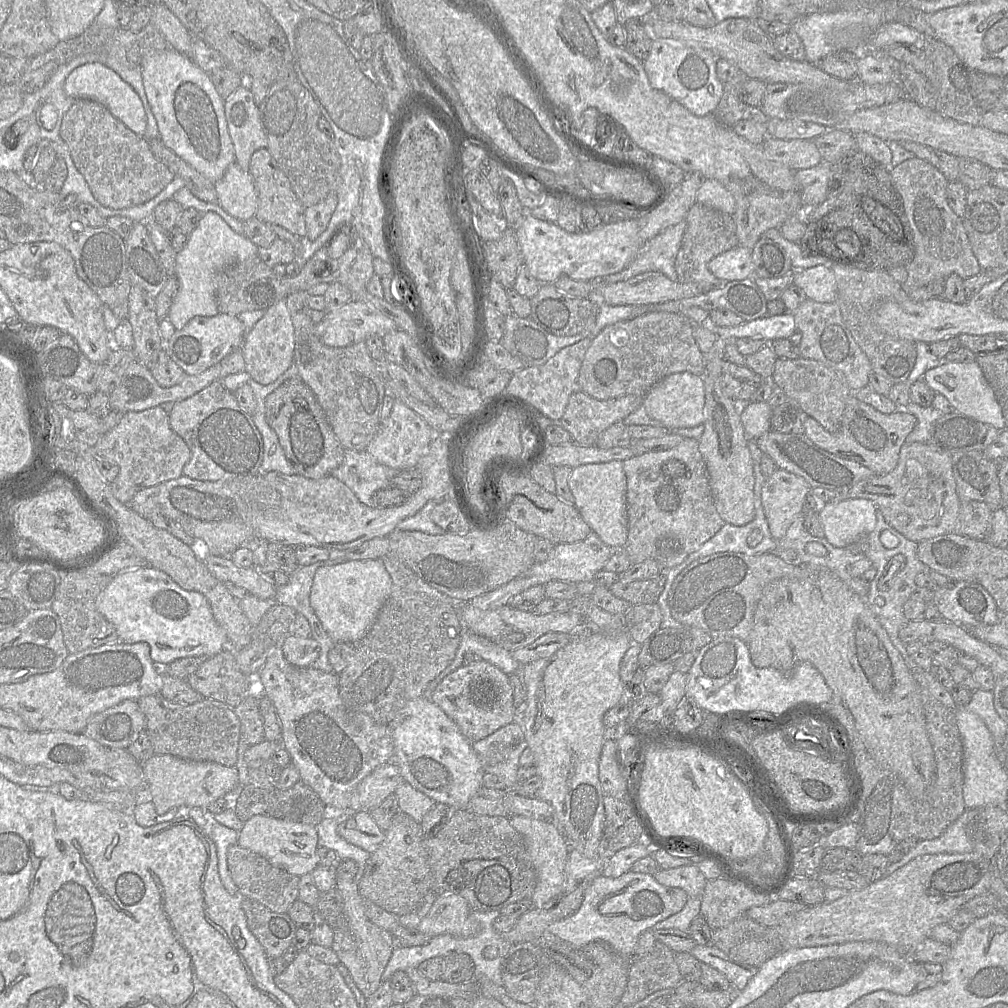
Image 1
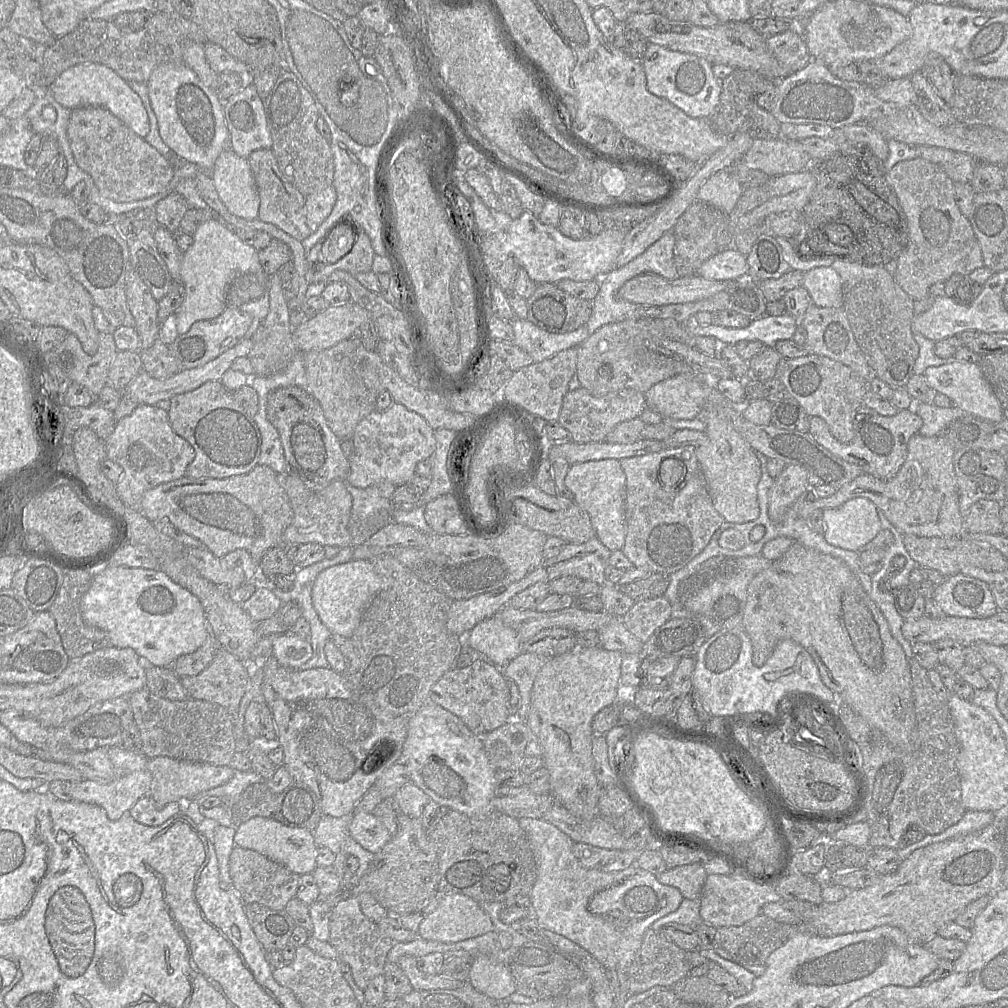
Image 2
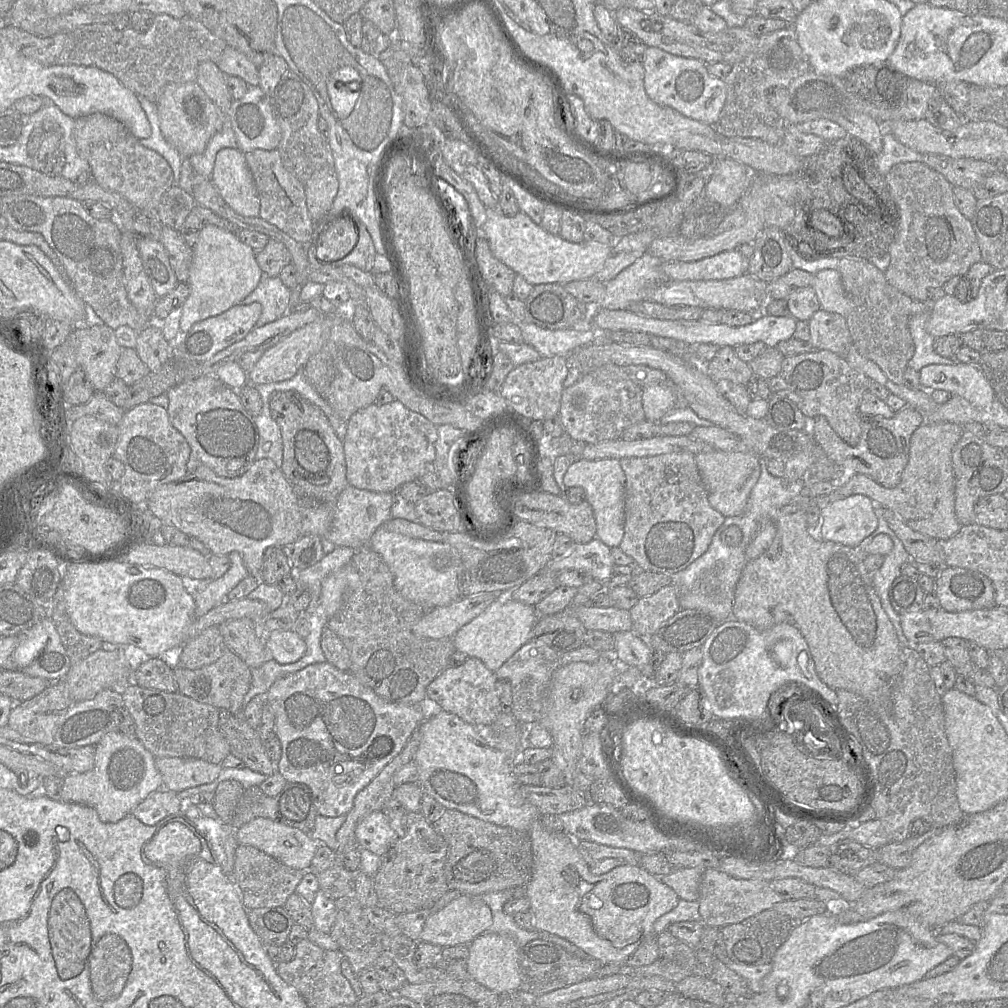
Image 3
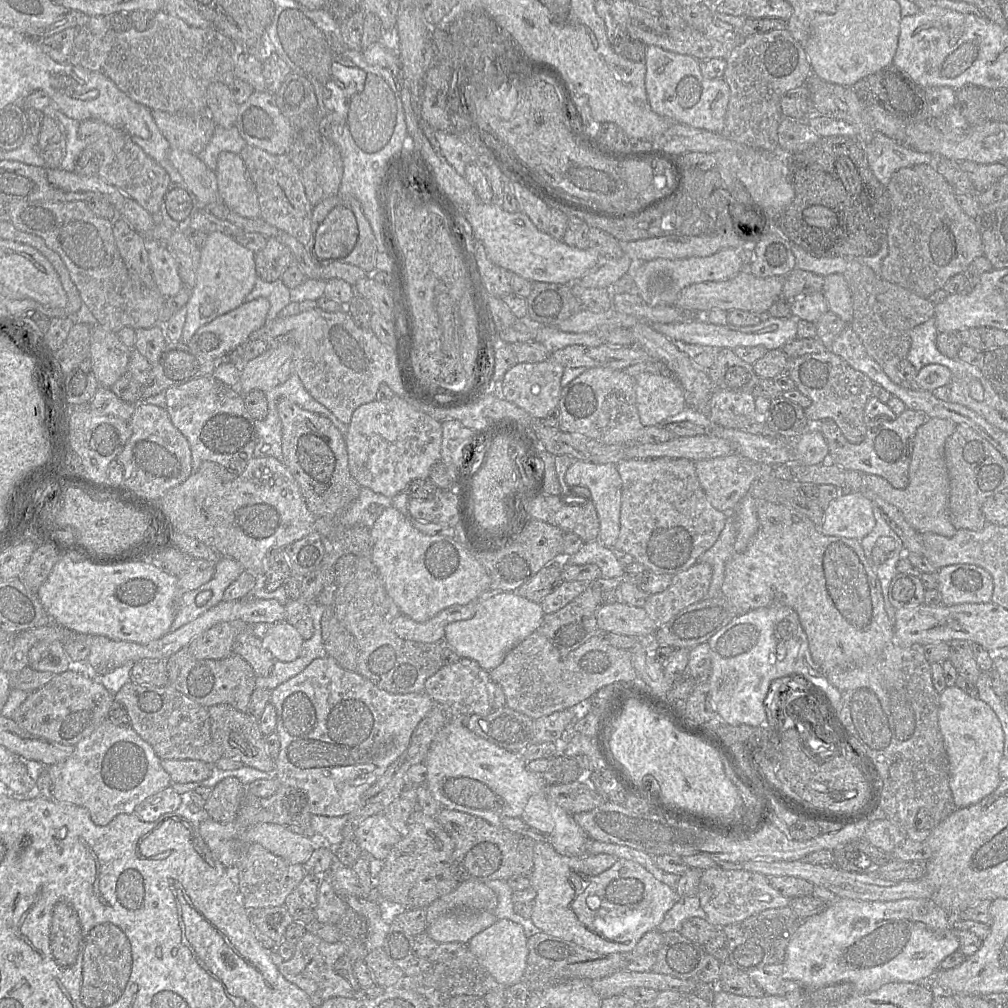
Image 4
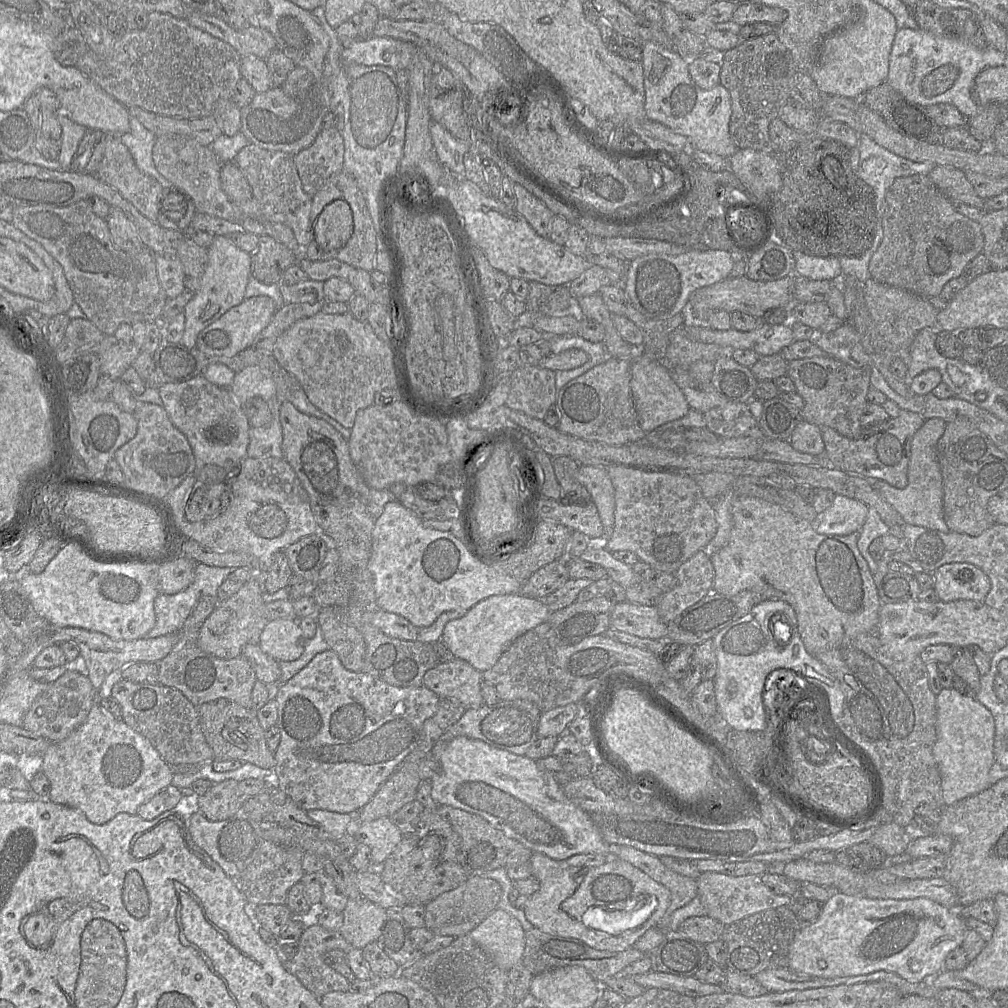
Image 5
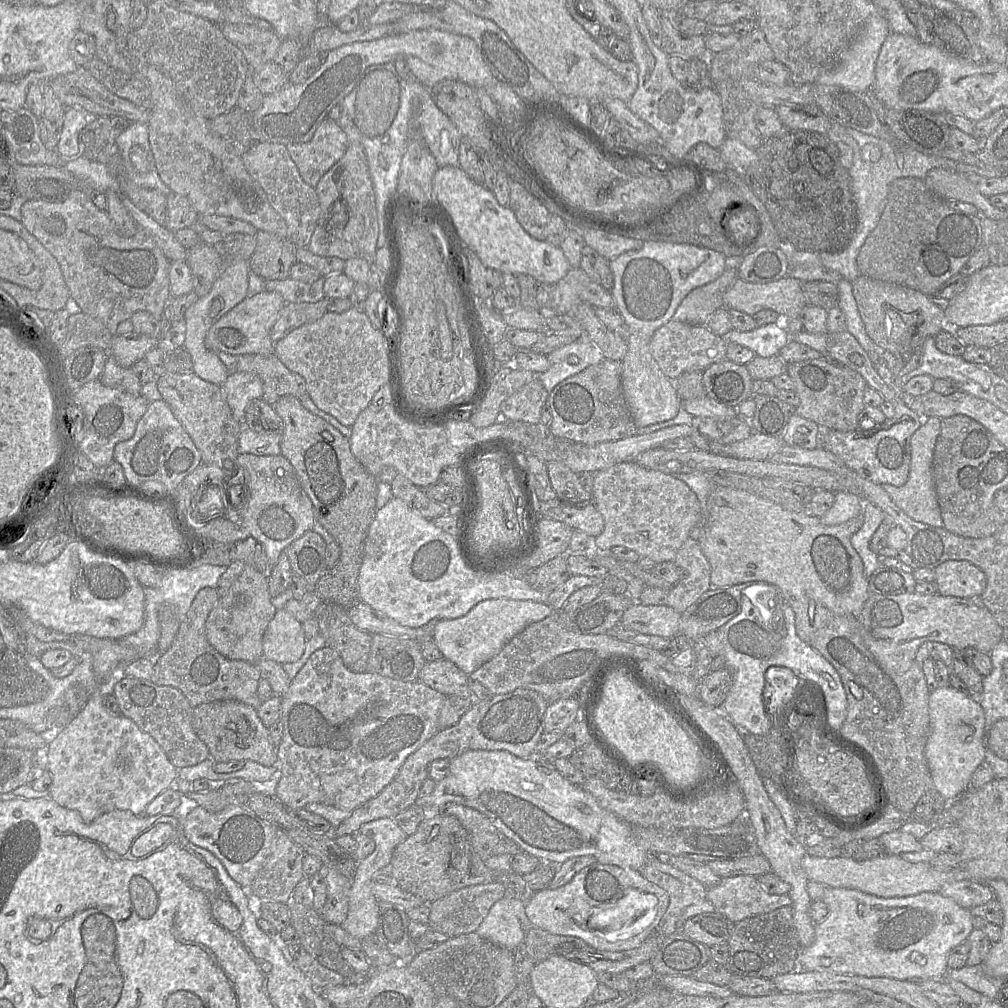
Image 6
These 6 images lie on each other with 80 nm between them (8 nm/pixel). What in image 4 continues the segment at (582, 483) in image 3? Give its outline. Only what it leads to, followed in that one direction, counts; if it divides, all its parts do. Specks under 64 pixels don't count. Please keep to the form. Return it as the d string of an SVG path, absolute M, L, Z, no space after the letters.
M576 460L566 471L565 481L571 486L585 486L591 493L591 500L595 505L600 521L598 540L606 547L614 547L620 533L620 513L622 499L622 481L613 463L596 464Z

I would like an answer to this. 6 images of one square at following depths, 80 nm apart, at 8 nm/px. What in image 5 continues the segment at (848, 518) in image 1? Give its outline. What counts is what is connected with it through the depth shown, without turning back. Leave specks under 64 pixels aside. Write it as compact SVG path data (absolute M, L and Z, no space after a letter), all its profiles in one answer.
M837 494L832 505L813 522L813 527L817 533L827 535L849 535L861 531L868 508L857 499Z

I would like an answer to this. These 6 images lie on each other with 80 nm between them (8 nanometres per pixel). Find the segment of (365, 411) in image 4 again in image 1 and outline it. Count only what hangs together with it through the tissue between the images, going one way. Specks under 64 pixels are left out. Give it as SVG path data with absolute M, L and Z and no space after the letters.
M395 399L389 418L380 423L376 435L366 448L366 452L382 465L398 470L411 469L426 453L434 435L434 431L426 421L400 399Z

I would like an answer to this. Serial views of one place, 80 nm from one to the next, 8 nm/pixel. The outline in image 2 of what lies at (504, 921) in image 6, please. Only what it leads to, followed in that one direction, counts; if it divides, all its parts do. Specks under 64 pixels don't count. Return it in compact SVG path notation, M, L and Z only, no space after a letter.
M485 954L474 956L468 981L476 990L496 1001L506 1000L516 991L509 965Z

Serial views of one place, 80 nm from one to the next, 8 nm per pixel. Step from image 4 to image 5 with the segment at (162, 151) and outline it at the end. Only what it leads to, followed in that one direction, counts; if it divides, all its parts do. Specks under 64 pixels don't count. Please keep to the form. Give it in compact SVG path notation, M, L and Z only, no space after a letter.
M130 116L130 130L120 136L121 142L130 151L137 168L155 178L163 188L173 186L156 169L152 151L156 135L149 131L140 121Z

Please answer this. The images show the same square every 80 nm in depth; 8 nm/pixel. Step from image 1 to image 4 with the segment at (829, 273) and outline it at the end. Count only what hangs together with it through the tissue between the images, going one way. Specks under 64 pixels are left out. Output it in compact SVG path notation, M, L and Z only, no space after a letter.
M833 273L825 276L821 292L829 312L838 316L848 325L852 320L852 303L843 274Z

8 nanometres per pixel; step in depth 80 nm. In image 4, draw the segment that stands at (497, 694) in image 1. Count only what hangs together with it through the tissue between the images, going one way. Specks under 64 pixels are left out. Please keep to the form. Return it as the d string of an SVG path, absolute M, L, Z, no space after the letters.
M468 658L449 665L443 665L434 675L425 681L425 692L435 704L449 706L456 717L469 715L487 715L493 711L489 702L487 684L491 681L490 671L484 670L478 662Z

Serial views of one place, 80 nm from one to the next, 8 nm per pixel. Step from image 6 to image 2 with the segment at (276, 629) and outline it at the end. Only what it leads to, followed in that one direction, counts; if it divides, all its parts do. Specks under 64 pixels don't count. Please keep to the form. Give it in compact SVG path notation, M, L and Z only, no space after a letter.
M290 629L274 640L272 655L281 666L298 669L312 658L313 649L307 638L301 638L291 633Z

